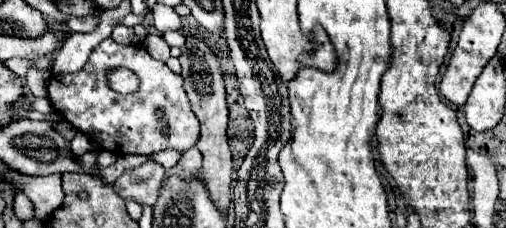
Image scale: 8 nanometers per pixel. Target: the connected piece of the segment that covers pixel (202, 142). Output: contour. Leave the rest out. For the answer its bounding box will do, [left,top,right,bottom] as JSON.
[180,36,232,212]

